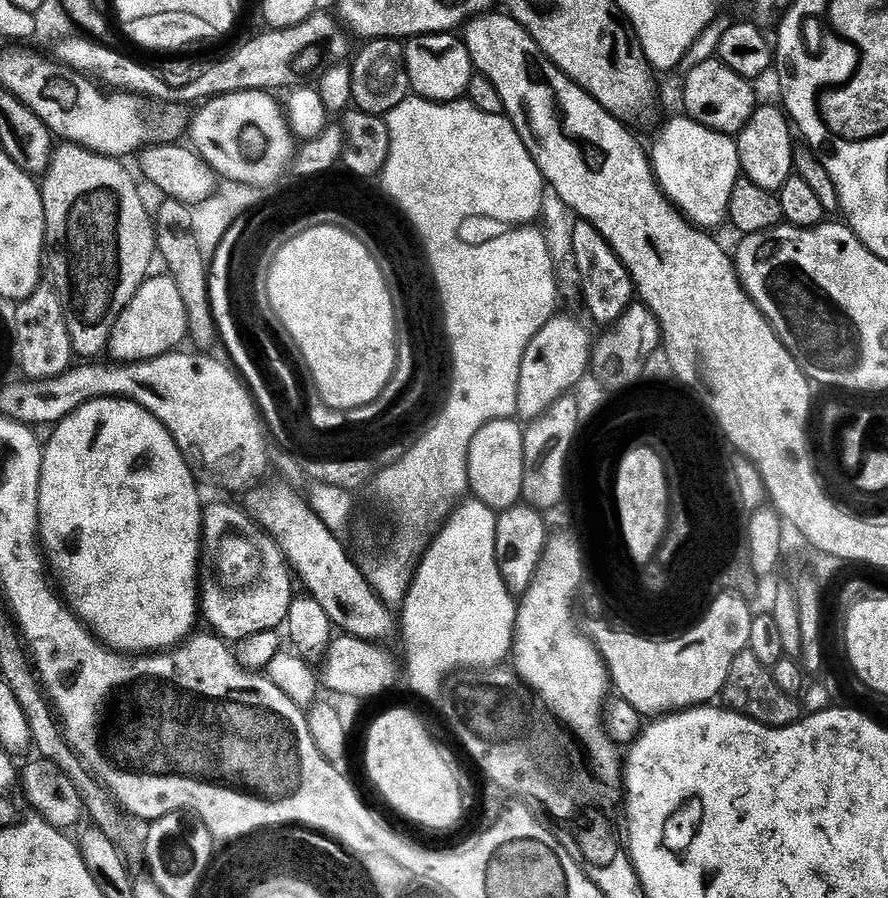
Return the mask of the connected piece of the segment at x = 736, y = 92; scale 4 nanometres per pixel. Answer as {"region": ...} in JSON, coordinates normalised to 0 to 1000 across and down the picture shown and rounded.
{"region":[[[809,65],[791,69],[788,73],[774,77],[770,89],[770,120],[775,133],[786,136],[805,147],[832,149],[845,136],[847,126],[854,119],[851,102],[843,90],[838,89],[822,73]]]}

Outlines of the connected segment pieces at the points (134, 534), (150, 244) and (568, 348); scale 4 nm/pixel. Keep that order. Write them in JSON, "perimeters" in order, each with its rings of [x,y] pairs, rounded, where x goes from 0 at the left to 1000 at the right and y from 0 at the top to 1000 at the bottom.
{"perimeters":[[[[123,443],[102,445],[86,454],[73,468],[57,478],[59,487],[48,496],[50,513],[43,550],[45,569],[45,596],[53,627],[63,636],[70,667],[80,677],[91,695],[117,718],[118,722],[136,728],[180,728],[206,717],[217,707],[216,698],[221,686],[227,682],[227,646],[225,641],[225,610],[227,611],[227,589],[231,567],[225,566],[225,548],[216,531],[217,518],[213,516],[196,488],[178,464],[169,461],[151,445]]],[[[75,158],[69,159],[59,170],[59,184],[47,198],[47,213],[50,216],[50,246],[52,247],[52,290],[59,294],[59,312],[63,326],[68,330],[72,354],[74,356],[74,367],[79,370],[79,381],[81,391],[90,399],[108,399],[111,392],[116,393],[122,384],[122,379],[126,375],[128,359],[142,345],[146,332],[162,317],[162,313],[169,306],[167,297],[171,294],[171,284],[176,281],[176,264],[178,257],[173,248],[173,241],[166,236],[162,228],[163,219],[158,216],[158,209],[153,206],[153,200],[139,187],[134,177],[125,174],[116,174],[113,169],[102,169],[99,165],[89,165],[86,160]]],[[[623,351],[622,355],[606,367],[606,372],[596,381],[590,392],[590,402],[586,405],[583,421],[583,452],[581,458],[584,467],[600,470],[620,453],[626,445],[639,442],[643,432],[664,414],[668,375],[655,362],[637,352]]]]}

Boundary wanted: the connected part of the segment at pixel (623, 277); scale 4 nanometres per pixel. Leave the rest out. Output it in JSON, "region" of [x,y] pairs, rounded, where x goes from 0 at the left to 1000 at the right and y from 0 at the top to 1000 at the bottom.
{"region":[[[650,244],[646,252],[646,278],[644,280],[646,300],[653,306],[653,325],[662,347],[676,363],[690,361],[713,337],[714,322],[712,311],[703,293],[691,283],[691,278],[678,265],[678,261],[664,247]]]}

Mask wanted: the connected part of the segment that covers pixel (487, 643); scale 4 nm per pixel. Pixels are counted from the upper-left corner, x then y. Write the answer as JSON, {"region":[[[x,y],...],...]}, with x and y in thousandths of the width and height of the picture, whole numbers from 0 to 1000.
{"region":[[[527,555],[510,569],[509,573],[501,580],[500,587],[491,594],[485,606],[482,607],[467,634],[464,650],[459,655],[459,661],[455,666],[453,680],[455,680],[455,722],[459,725],[459,762],[473,775],[486,780],[500,766],[500,756],[508,748],[518,748],[521,744],[559,744],[563,738],[569,738],[573,732],[577,719],[577,703],[581,696],[582,669],[573,659],[561,630],[559,629],[559,614],[556,612],[556,599],[559,598],[560,571],[554,569],[535,555]]]}

